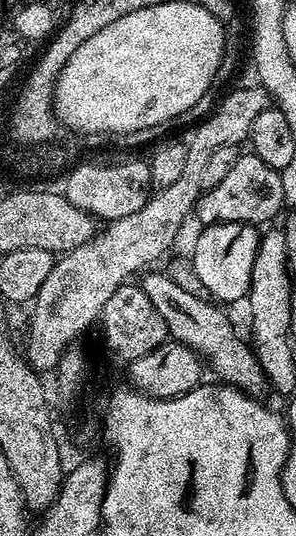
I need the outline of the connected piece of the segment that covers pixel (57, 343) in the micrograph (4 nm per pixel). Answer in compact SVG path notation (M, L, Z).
M261 87L254 89L234 89L218 106L214 109L211 117L206 117L194 129L194 134L186 141L188 156L184 162L184 172L176 178L176 183L170 183L168 187L151 192L144 207L140 211L132 211L132 215L124 215L124 219L116 219L105 224L98 232L95 232L88 243L80 243L71 253L63 253L54 262L54 267L40 291L31 302L28 325L24 335L24 347L22 353L27 364L33 366L39 373L55 370L59 359L66 348L69 348L78 335L82 334L93 322L99 320L102 309L108 299L122 286L127 284L134 273L141 274L149 270L153 261L161 262L163 258L171 252L174 240L178 237L178 232L182 229L182 224L198 208L198 198L202 196L204 190L200 183L200 171L204 171L204 163L208 163L208 158L212 156L212 151L225 145L241 146L249 138L252 131L252 123L256 123L256 115L260 115L271 104L269 93Z

